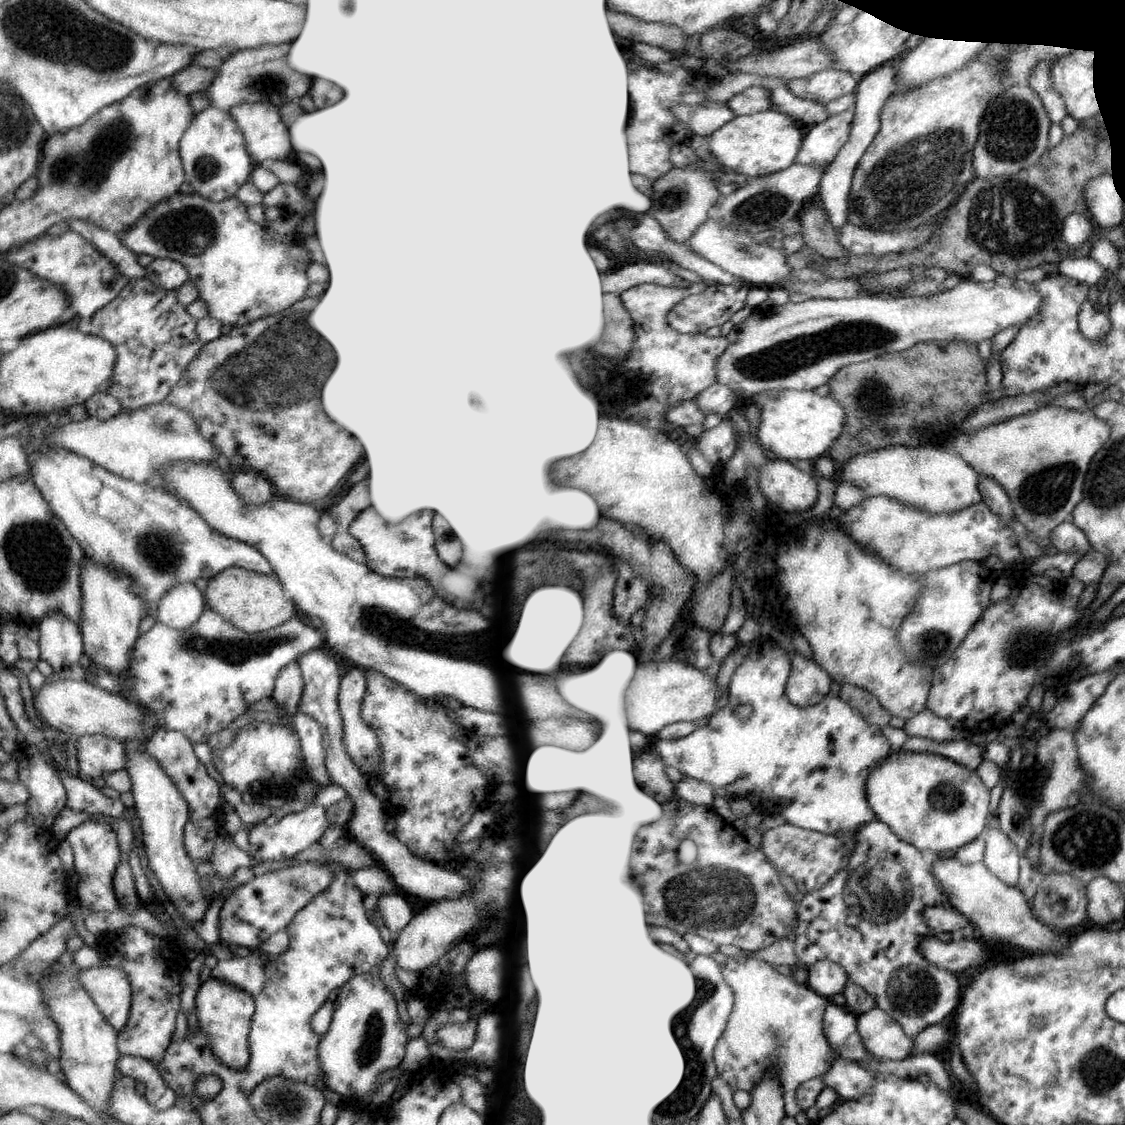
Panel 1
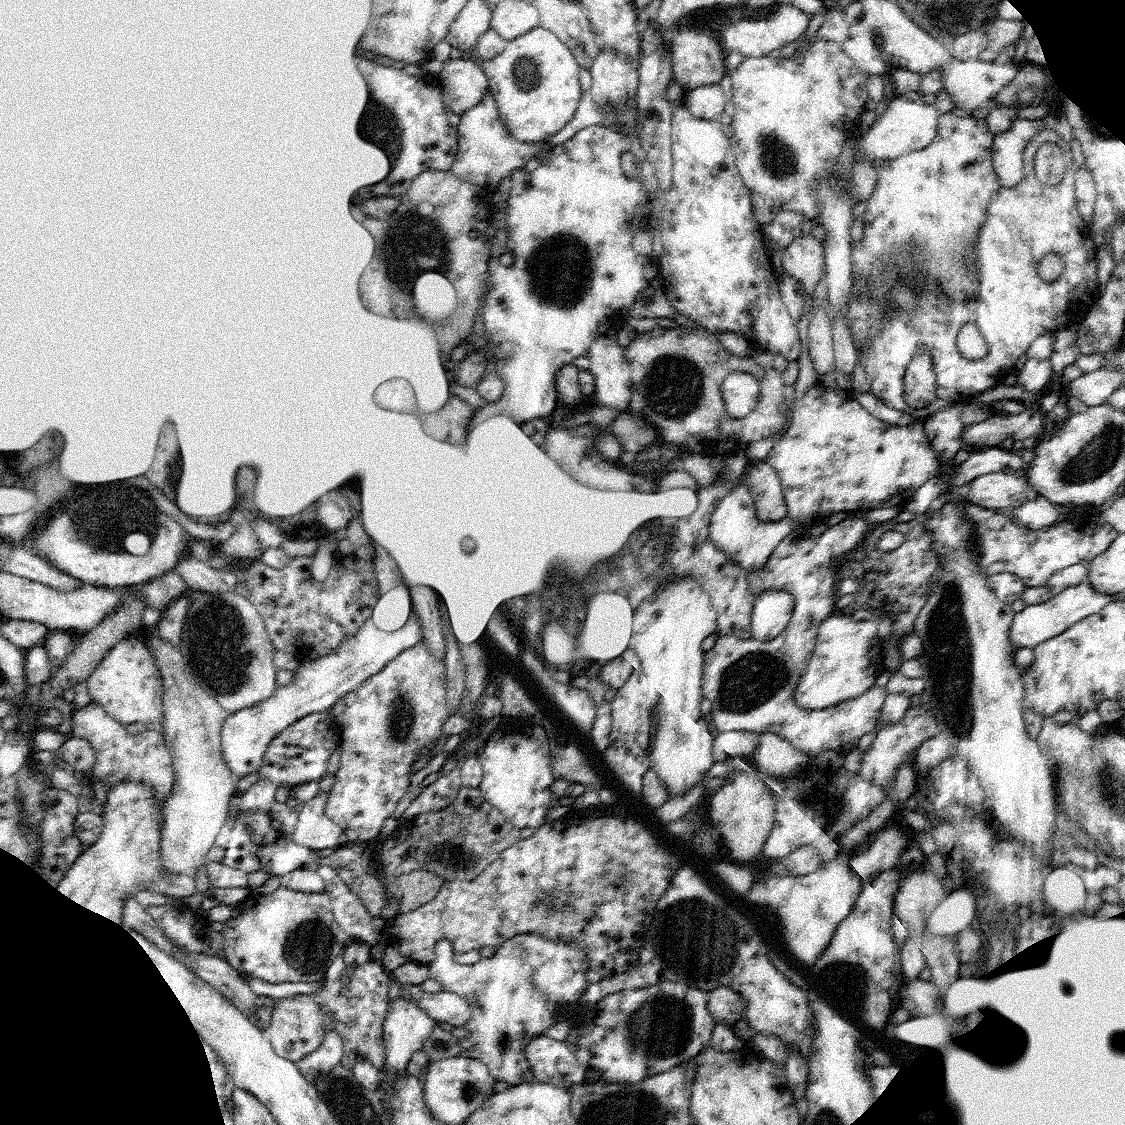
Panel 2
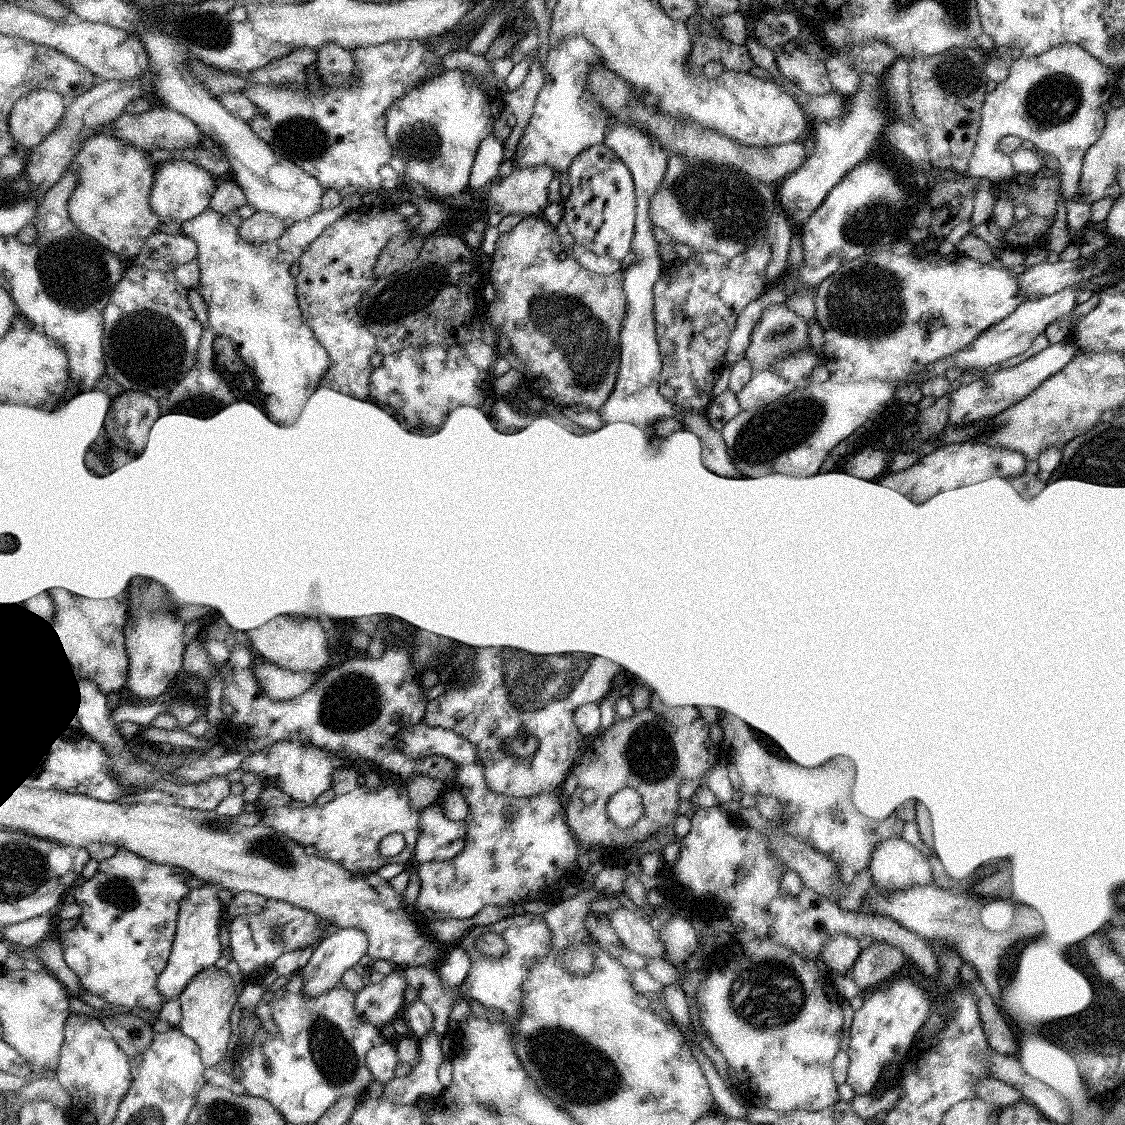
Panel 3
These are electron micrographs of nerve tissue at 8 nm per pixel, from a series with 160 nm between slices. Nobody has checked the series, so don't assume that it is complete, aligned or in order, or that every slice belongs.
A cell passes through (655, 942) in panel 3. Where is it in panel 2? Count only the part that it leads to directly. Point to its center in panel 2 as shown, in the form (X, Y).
(821, 350)

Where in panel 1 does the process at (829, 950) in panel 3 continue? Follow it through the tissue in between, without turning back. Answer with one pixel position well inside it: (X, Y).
(825, 978)

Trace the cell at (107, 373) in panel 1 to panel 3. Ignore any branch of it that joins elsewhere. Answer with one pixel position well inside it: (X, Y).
(24, 376)

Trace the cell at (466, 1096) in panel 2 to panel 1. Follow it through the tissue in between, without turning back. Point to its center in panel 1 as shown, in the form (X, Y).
(214, 151)

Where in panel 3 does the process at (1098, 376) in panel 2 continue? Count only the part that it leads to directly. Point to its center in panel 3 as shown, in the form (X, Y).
(382, 1060)

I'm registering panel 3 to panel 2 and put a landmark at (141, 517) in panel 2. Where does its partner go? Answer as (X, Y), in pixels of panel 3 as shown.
(868, 232)

